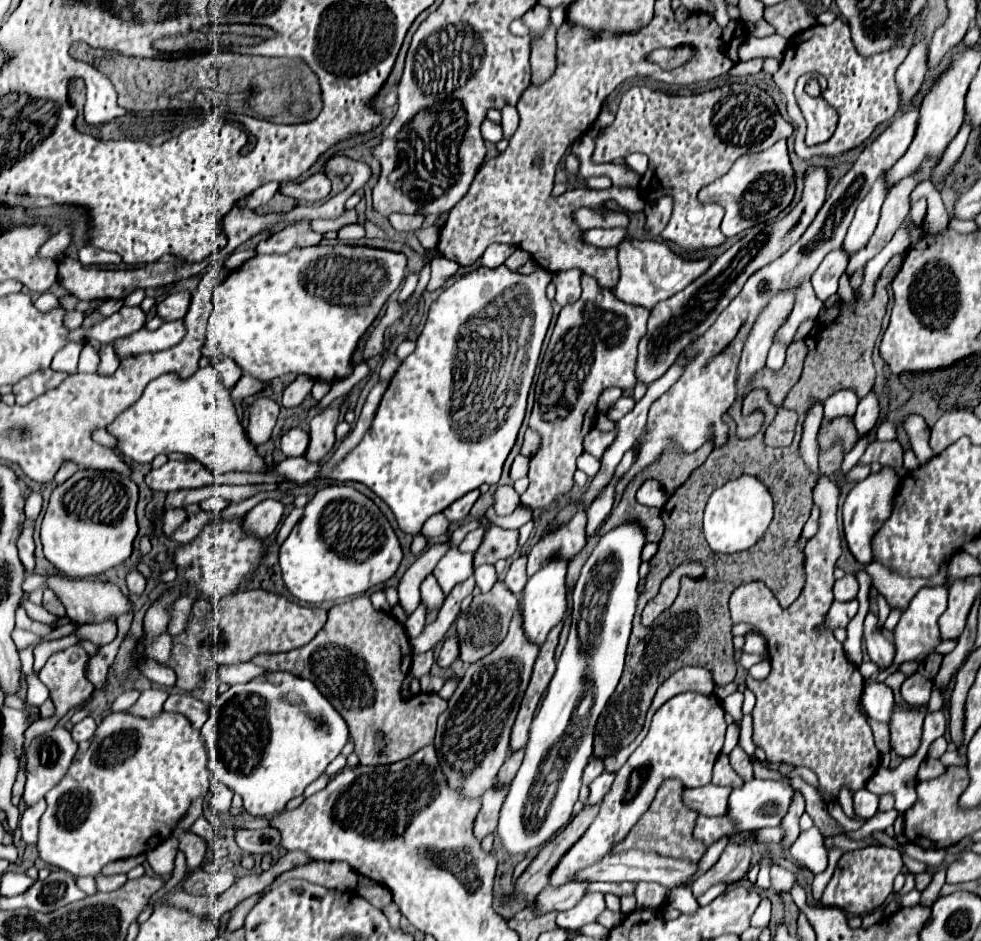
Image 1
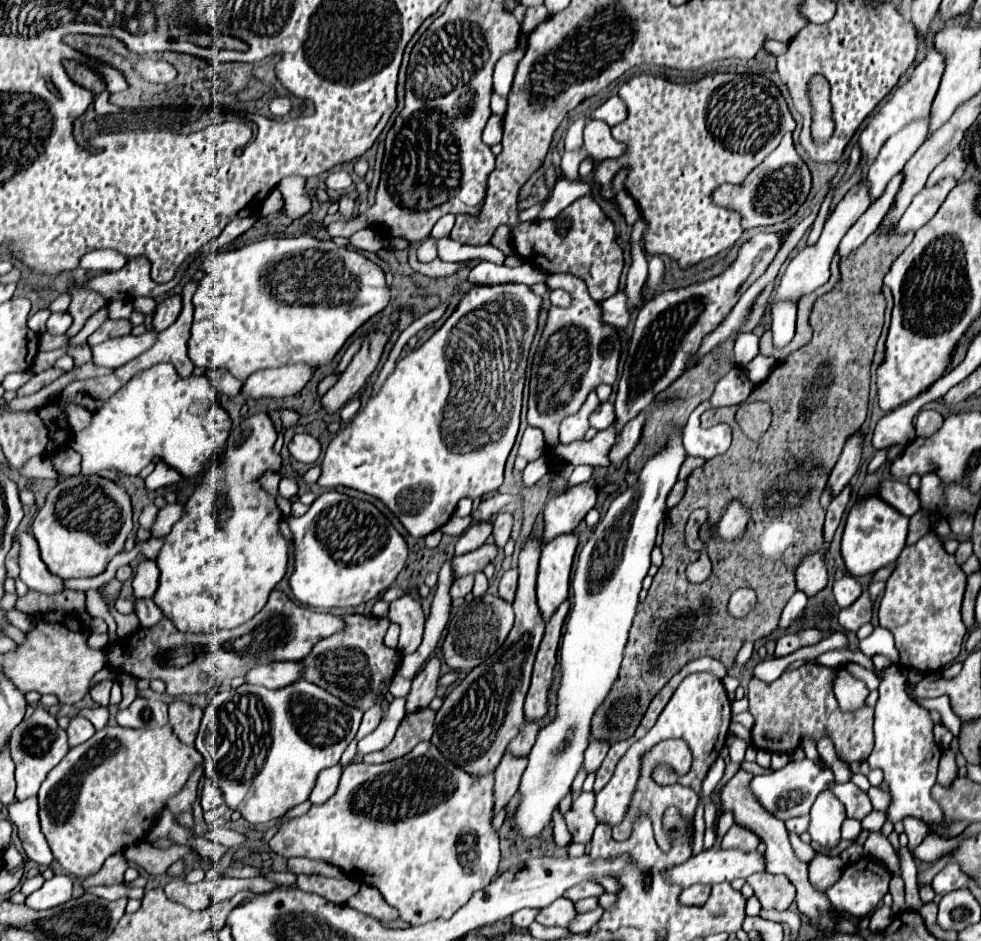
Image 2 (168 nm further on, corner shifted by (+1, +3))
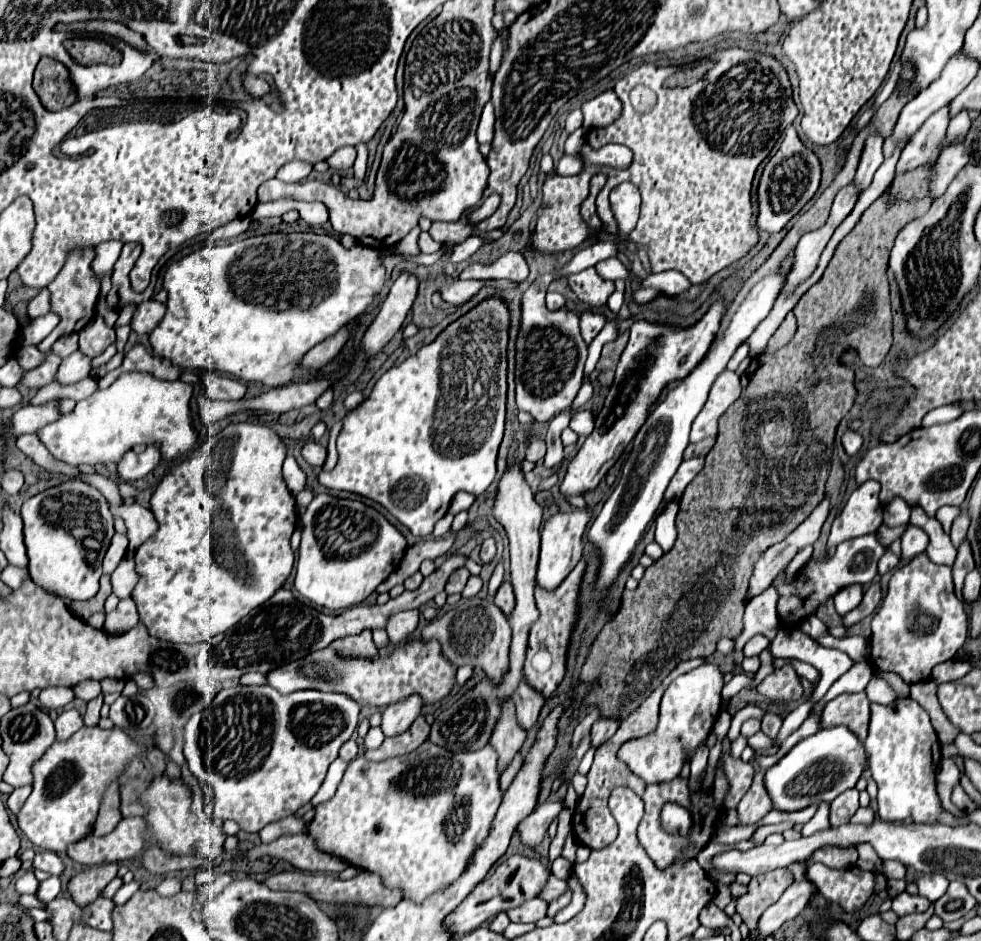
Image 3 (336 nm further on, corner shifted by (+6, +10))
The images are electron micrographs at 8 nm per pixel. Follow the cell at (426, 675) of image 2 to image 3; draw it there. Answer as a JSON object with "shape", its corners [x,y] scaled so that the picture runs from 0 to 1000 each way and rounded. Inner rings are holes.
{"shape":[[[419,738],[419,742],[411,742],[411,746],[403,746],[390,755],[390,765],[388,774],[392,782],[403,782],[413,778],[421,765],[429,759],[431,755],[431,742],[427,738]]]}

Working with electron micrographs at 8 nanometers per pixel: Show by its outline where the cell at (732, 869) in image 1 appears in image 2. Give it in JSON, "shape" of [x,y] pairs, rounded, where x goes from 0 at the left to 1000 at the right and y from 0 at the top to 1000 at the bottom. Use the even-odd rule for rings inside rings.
{"shape":[[[748,875],[736,892],[738,902],[771,902],[773,896],[775,896],[773,887],[767,885],[762,879],[756,879],[752,875]]]}

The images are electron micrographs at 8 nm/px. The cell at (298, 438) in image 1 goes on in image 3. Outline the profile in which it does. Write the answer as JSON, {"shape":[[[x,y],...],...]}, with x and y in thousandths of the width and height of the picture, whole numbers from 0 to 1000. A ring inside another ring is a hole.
{"shape":[[[317,468],[317,470],[309,472],[307,482],[309,482],[309,487],[311,487],[317,495],[329,495],[331,485],[333,485],[333,478],[331,478],[327,472],[323,472],[323,470]]]}

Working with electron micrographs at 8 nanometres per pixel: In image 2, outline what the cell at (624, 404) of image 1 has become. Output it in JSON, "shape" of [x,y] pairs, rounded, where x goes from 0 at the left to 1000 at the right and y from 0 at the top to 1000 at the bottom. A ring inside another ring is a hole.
{"shape":[[[612,428],[599,447],[601,447],[601,454],[606,454],[608,458],[614,458],[624,452],[624,443],[626,443],[624,428]]]}

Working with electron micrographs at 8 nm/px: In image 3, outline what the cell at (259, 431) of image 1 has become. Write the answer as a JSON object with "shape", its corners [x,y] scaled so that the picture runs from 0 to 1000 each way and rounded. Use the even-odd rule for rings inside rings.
{"shape":[[[242,448],[233,451],[223,463],[213,463],[164,510],[154,529],[162,563],[138,589],[144,616],[134,631],[154,676],[189,684],[215,680],[288,623],[299,604],[295,574],[303,555],[301,529],[286,506],[291,480],[293,476],[280,457],[258,448]]]}

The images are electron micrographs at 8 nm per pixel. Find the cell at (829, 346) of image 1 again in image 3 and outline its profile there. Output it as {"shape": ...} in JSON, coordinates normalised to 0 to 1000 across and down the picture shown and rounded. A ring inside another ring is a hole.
{"shape":[[[949,176],[914,187],[908,193],[908,202],[918,208],[912,210],[912,217],[900,215],[900,208],[896,208],[880,225],[880,232],[853,261],[837,298],[808,327],[812,336],[810,359],[790,376],[770,380],[770,393],[766,393],[764,408],[755,419],[755,423],[764,425],[751,425],[743,434],[743,442],[733,444],[731,470],[719,485],[717,499],[702,512],[692,531],[690,574],[686,582],[657,606],[649,627],[635,627],[629,652],[602,684],[592,710],[592,725],[602,731],[596,746],[607,746],[613,763],[637,765],[692,706],[692,699],[721,699],[731,691],[733,678],[753,678],[761,644],[761,621],[770,597],[784,580],[804,570],[839,531],[851,459],[874,423],[872,395],[865,389],[857,389],[857,376],[872,372],[878,385],[898,385],[908,370],[904,274],[912,249],[949,219],[949,210],[945,208],[945,181]]]}

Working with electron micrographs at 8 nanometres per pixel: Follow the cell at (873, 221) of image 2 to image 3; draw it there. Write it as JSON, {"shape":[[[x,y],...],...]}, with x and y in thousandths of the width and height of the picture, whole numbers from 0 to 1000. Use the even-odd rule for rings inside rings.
{"shape":[[[963,113],[957,119],[953,119],[920,157],[916,172],[912,176],[912,187],[918,187],[923,183],[929,183],[937,176],[943,176],[955,170],[957,153],[963,147],[965,132],[967,132],[967,121]]]}

